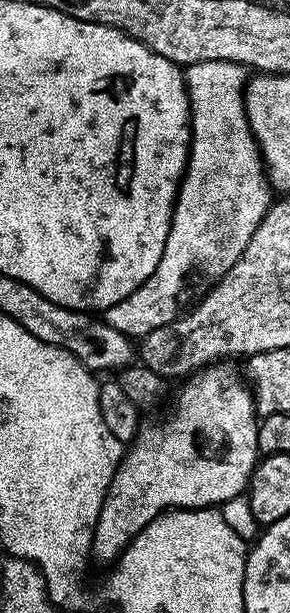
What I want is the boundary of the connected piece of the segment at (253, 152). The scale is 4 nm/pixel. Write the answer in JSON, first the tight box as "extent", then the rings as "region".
{"extent":[102,61,274,338],"region":[[[232,61],[198,63],[197,65],[189,65],[184,69],[184,81],[188,84],[188,100],[192,103],[192,143],[188,154],[188,168],[184,171],[180,182],[180,191],[176,194],[176,208],[172,211],[170,235],[166,235],[166,247],[162,247],[162,259],[158,259],[158,267],[154,267],[154,275],[150,275],[150,279],[146,279],[146,283],[142,283],[142,287],[138,287],[130,296],[122,299],[122,303],[114,303],[114,307],[105,309],[102,313],[102,320],[106,324],[114,328],[115,331],[124,333],[128,338],[142,338],[145,334],[154,331],[158,327],[166,327],[166,323],[170,323],[181,316],[180,296],[183,295],[184,288],[188,285],[188,276],[192,272],[201,273],[204,277],[212,277],[211,279],[224,277],[226,271],[230,271],[230,267],[234,267],[234,263],[238,263],[242,251],[246,251],[246,243],[250,243],[250,238],[253,237],[254,231],[258,231],[258,223],[262,223],[266,211],[272,206],[274,190],[268,180],[264,159],[260,156],[260,144],[252,136],[252,128],[244,110],[244,90],[246,88],[246,76],[244,77],[244,73],[246,73],[245,66],[235,65]]]}

